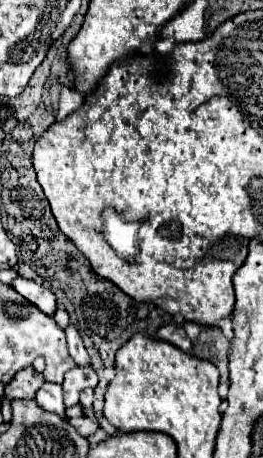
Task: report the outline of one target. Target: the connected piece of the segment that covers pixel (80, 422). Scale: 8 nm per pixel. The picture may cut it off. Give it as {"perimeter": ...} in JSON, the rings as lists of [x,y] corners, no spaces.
{"perimeter":[[[79,416],[79,418],[69,418],[69,422],[73,424],[73,428],[77,428],[77,432],[81,434],[81,436],[89,436],[89,434],[93,434],[99,426],[97,426],[97,422],[93,420],[93,418],[89,418],[89,416]]]}

